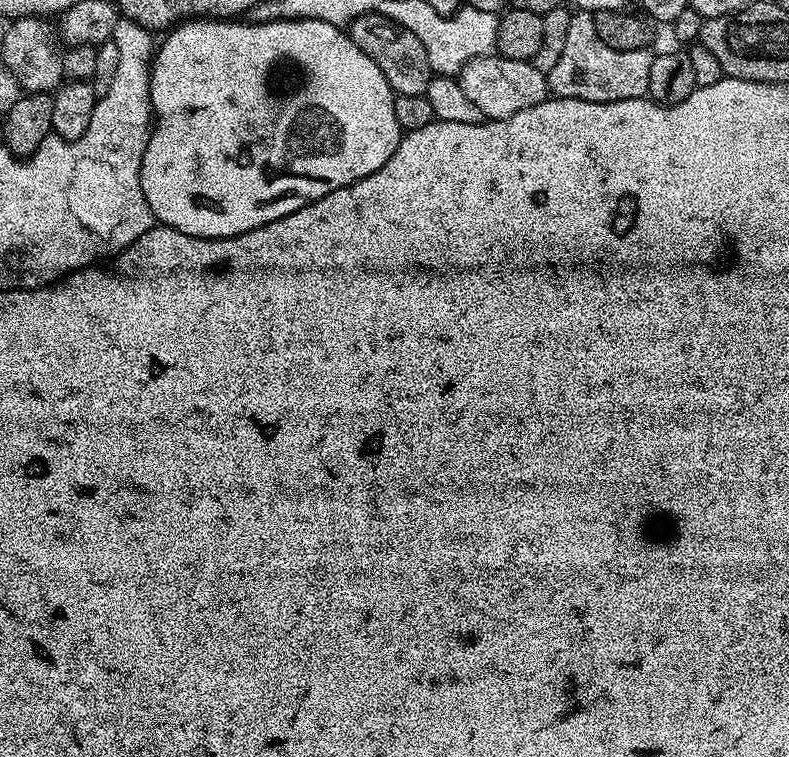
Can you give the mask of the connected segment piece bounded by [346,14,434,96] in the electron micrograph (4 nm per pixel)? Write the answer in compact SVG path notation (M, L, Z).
M375 14L354 18L352 23L347 25L346 31L354 46L358 46L358 50L362 50L362 54L366 54L366 58L370 58L370 62L374 62L378 70L382 70L386 82L390 82L396 96L402 94L422 96L427 93L434 73L430 66L430 58L426 54L426 46L418 42L413 32L406 30L395 20Z

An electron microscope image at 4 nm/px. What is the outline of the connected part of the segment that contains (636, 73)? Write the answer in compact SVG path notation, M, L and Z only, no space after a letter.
M583 10L572 12L566 43L554 70L548 77L548 91L556 98L574 98L586 102L618 102L619 100L639 100L648 96L650 86L650 62L653 53L642 50L614 50L598 38L594 30L593 13Z

